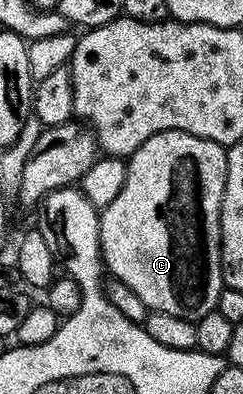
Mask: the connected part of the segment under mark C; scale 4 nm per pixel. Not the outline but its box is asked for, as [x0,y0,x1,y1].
[99,130,227,322]

